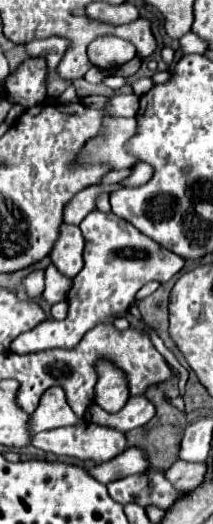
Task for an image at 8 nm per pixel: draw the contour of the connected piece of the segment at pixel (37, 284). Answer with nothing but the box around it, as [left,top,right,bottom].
[22,270,44,300]

